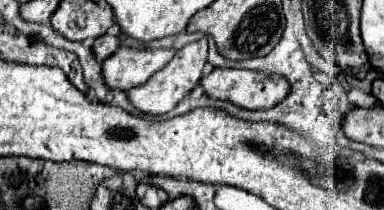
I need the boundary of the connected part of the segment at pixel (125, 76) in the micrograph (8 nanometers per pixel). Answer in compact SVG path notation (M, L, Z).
M121 46L113 56L101 62L103 80L111 90L129 90L147 82L159 72L175 50L151 50L151 48L125 48Z

